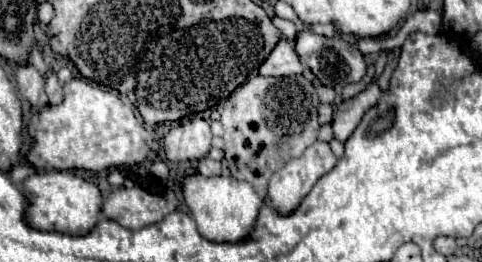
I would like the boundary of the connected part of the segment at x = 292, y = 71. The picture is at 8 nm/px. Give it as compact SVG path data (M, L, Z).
M281 39L277 47L271 51L267 61L261 65L259 73L265 77L283 77L283 75L301 75L305 71L305 65L301 63L295 47Z

